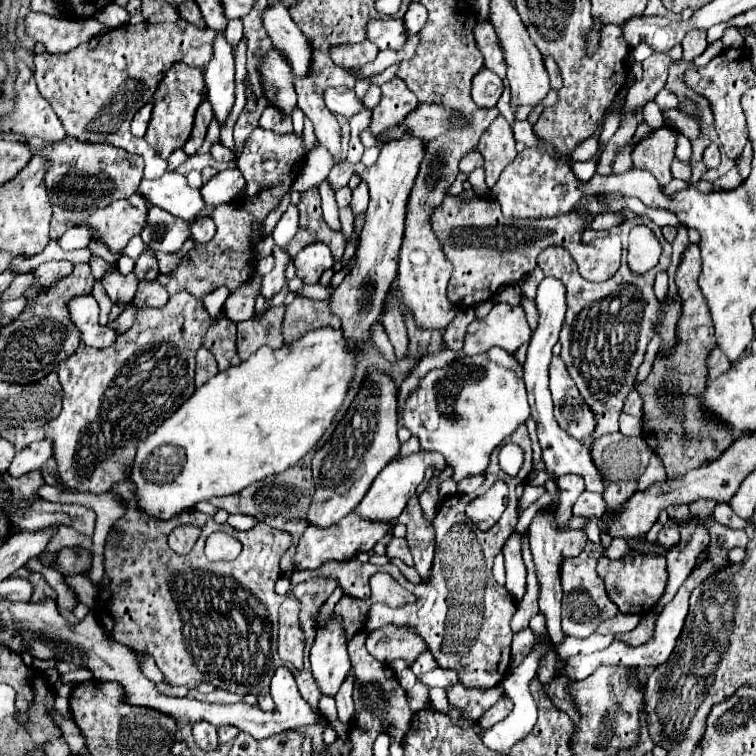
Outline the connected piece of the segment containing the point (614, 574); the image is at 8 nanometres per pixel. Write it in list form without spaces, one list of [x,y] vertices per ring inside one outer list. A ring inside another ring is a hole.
[[[630,552],[620,560],[610,560],[602,556],[598,560],[598,576],[604,580],[610,600],[626,614],[650,612],[654,604],[660,600],[660,596],[664,594],[664,586],[668,580],[664,556],[646,556],[638,552]]]

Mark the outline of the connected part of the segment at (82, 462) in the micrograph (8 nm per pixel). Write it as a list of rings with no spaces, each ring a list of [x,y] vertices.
[[[184,290],[170,296],[164,308],[142,308],[136,316],[134,326],[126,334],[122,334],[112,346],[80,346],[74,356],[58,364],[58,376],[64,388],[62,412],[58,418],[46,424],[44,430],[46,436],[54,440],[58,476],[70,490],[100,494],[110,490],[114,484],[130,478],[130,468],[138,444],[194,394],[196,352],[202,346],[202,338],[208,326],[210,316],[204,308],[203,298],[194,298]]]

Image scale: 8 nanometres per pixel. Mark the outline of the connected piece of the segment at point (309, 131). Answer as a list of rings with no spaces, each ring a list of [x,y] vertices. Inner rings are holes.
[[[307,117],[304,118],[303,136],[304,136],[304,147],[306,148],[306,150],[311,150],[317,143],[317,140],[314,134],[312,122]]]

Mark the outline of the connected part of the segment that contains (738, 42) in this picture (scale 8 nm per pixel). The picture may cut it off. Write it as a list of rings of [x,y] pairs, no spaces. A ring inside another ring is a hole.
[[[728,26],[724,30],[724,36],[722,36],[722,42],[726,48],[742,48],[744,46],[744,38],[740,34],[740,28],[738,26]]]

